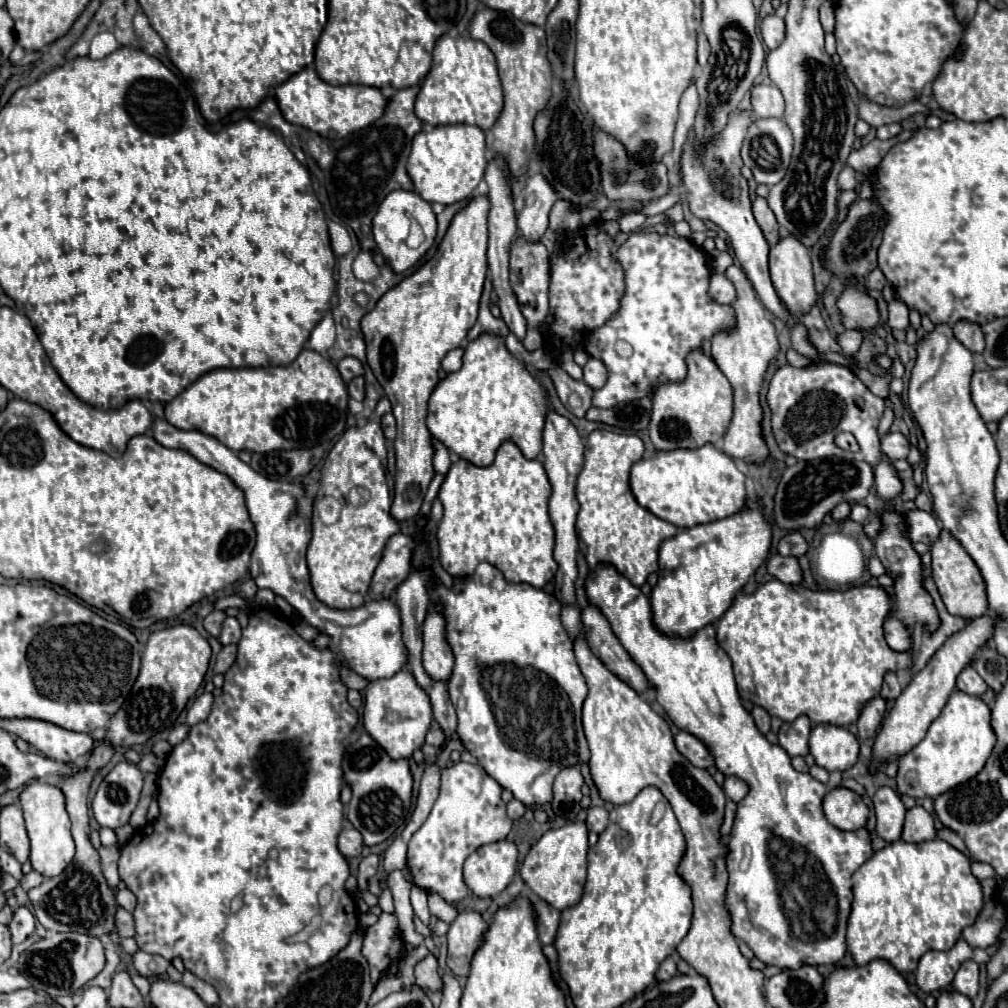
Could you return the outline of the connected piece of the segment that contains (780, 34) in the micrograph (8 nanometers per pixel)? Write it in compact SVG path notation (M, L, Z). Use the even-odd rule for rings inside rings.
M769 15L761 21L761 35L769 49L775 49L785 39L785 21L777 15Z

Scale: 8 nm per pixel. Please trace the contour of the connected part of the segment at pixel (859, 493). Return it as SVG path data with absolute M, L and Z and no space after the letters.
M839 457L815 459L815 461L797 461L793 467L787 467L781 475L775 493L773 519L785 531L801 531L817 527L825 515L829 515L841 501L863 501L873 487L873 467L865 461L847 461Z

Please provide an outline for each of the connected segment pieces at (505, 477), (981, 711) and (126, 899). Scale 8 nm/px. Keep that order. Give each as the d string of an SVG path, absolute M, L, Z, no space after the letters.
M505 441L495 455L495 461L489 467L475 467L473 463L459 459L451 463L441 489L439 501L443 503L443 519L437 531L439 541L439 561L447 573L455 577L465 577L475 571L483 561L489 561L503 571L509 583L527 583L541 589L549 583L557 571L553 559L555 533L547 511L547 501L551 495L551 483L547 479L545 467L537 459L527 459L513 441Z
M953 691L941 715L931 723L925 739L899 759L897 791L911 797L937 797L959 783L975 777L995 745L991 727L991 709L981 697L963 691Z
M123 889L123 891L117 891L117 903L127 909L127 911L133 911L135 905L137 905L137 897L129 891L129 889Z

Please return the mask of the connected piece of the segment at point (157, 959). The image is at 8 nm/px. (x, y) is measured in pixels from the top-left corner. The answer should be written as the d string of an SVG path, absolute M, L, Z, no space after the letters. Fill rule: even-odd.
M137 951L133 955L133 967L143 977L153 977L153 975L159 977L159 975L165 975L165 971L169 967L169 961L163 959L161 955L151 955L151 953L145 953L145 951Z

